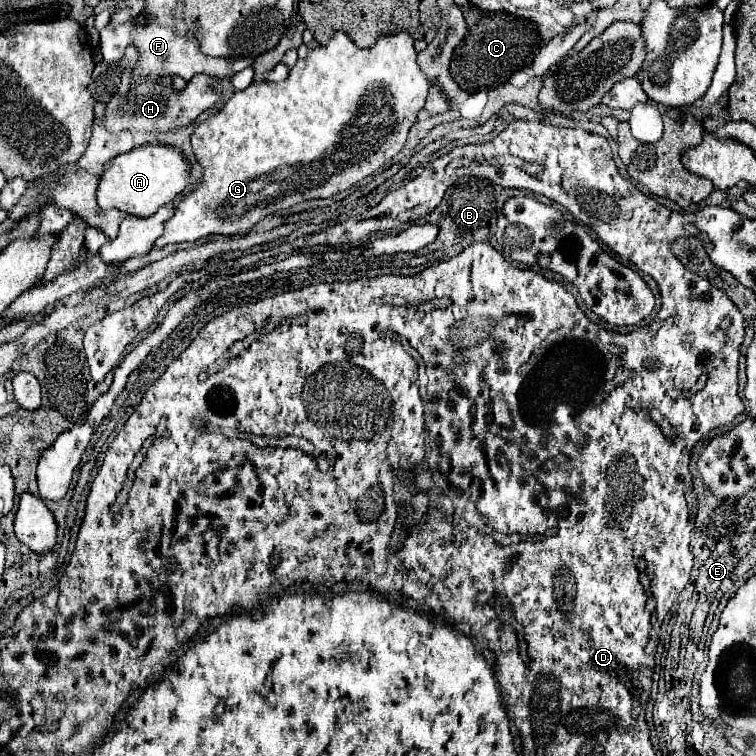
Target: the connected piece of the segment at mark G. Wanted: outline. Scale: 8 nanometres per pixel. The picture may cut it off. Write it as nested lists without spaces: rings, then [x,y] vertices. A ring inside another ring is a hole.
[[[334,33],[328,45],[316,47],[304,61],[298,59],[290,69],[288,81],[252,83],[248,89],[234,93],[218,115],[196,125],[192,149],[204,169],[202,183],[178,203],[174,217],[164,223],[164,233],[154,247],[194,243],[208,235],[242,235],[278,209],[310,199],[326,199],[350,189],[404,147],[406,135],[424,107],[428,87],[416,65],[414,39],[408,33],[384,35],[370,49],[358,49],[346,33]]]

